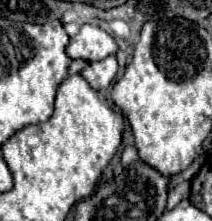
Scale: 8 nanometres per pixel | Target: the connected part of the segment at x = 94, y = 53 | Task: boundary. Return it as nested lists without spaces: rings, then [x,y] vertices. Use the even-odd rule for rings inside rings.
[[[83,25],[67,47],[67,55],[71,59],[83,59],[87,63],[101,61],[115,53],[117,53],[115,39],[97,25]]]

